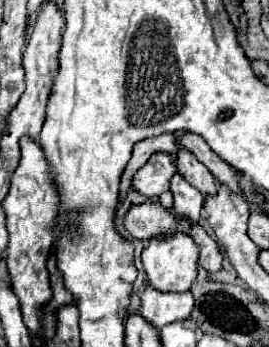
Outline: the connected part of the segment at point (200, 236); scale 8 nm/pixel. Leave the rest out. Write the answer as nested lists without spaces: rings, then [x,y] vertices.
[[[192,227],[190,229],[190,237],[198,243],[200,247],[200,259],[198,259],[198,265],[204,267],[206,271],[214,273],[214,271],[220,271],[222,269],[222,253],[216,245],[214,239],[210,239],[210,235],[202,229],[202,227]]]

